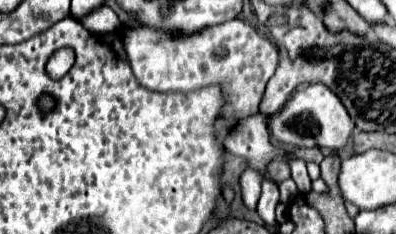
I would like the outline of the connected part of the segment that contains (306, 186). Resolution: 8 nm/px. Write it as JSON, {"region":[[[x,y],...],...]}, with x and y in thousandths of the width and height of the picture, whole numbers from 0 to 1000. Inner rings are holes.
{"region":[[[742,675],[742,684],[732,692],[732,714],[735,761],[740,761],[742,778],[747,782],[755,821],[773,825],[785,816],[788,774],[778,752],[778,735],[773,735],[770,692],[753,684],[753,675]]]}

